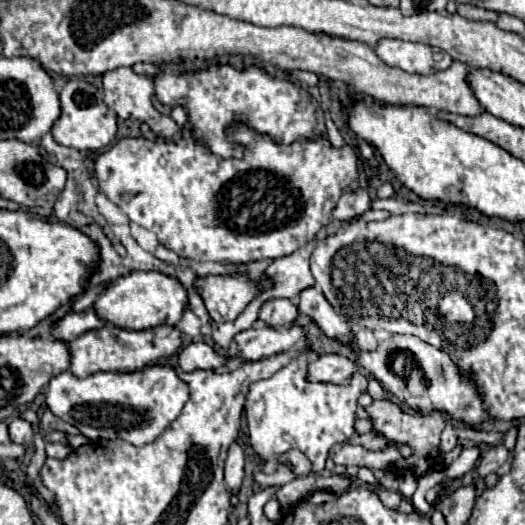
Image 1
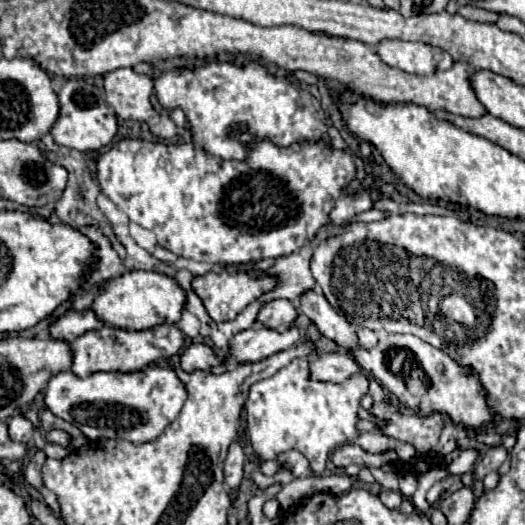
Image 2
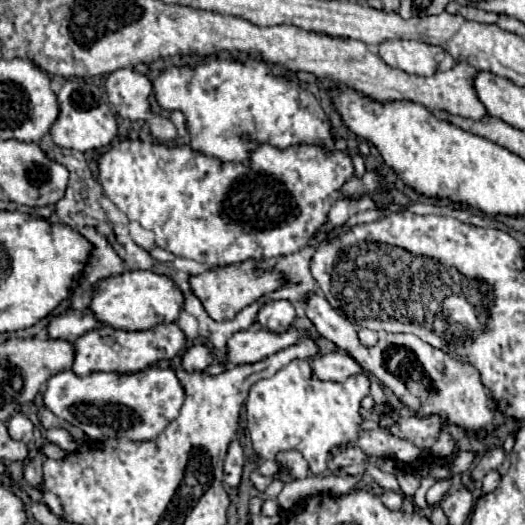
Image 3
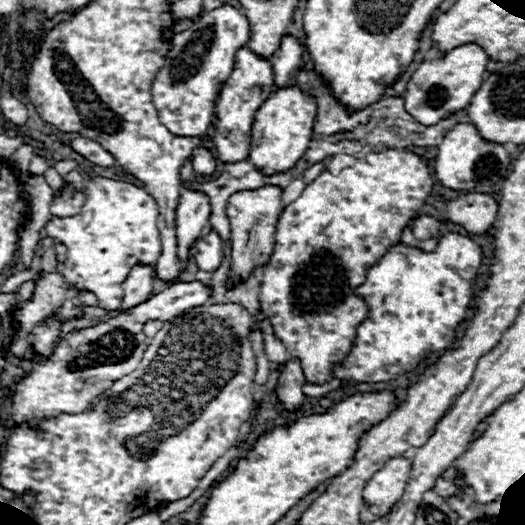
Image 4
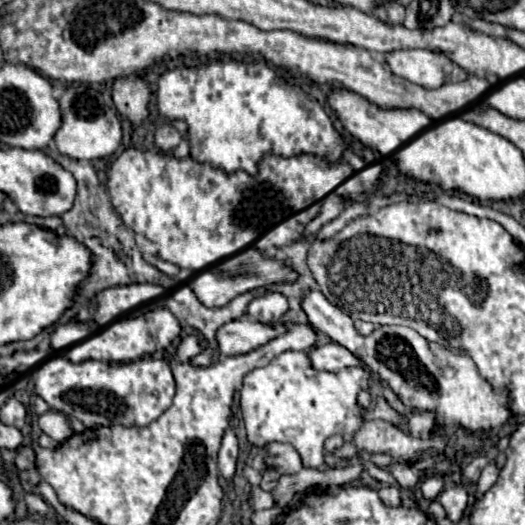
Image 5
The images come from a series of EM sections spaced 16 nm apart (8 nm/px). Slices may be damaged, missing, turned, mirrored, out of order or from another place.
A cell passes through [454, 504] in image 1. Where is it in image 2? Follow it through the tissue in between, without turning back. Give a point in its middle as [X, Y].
[458, 507]

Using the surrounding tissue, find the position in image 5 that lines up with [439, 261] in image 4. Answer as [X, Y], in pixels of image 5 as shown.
[191, 109]

